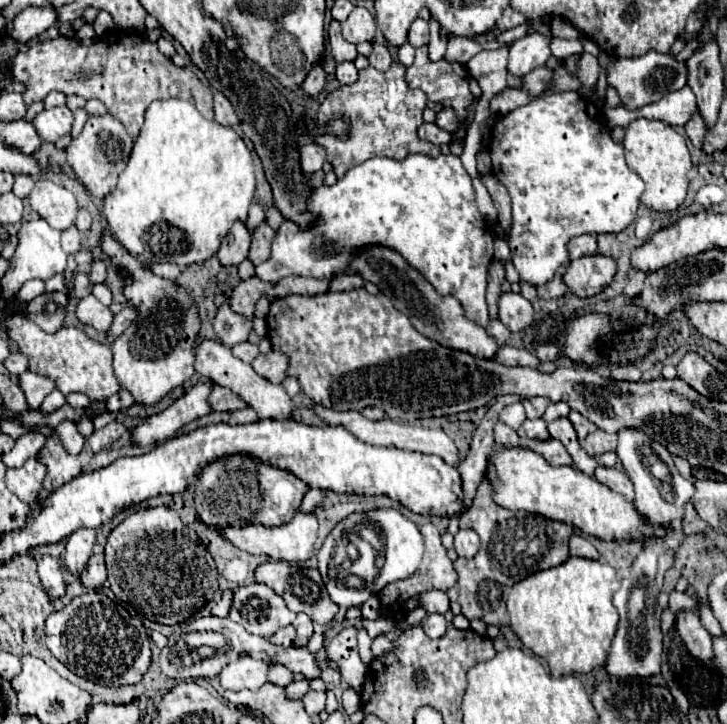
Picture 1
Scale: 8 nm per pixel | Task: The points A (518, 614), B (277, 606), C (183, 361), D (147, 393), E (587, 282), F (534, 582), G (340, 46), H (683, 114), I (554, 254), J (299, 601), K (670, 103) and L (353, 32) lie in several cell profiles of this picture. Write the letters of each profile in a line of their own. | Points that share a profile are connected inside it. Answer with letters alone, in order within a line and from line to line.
A F
B
C D
E
G
H K
I
J
L

